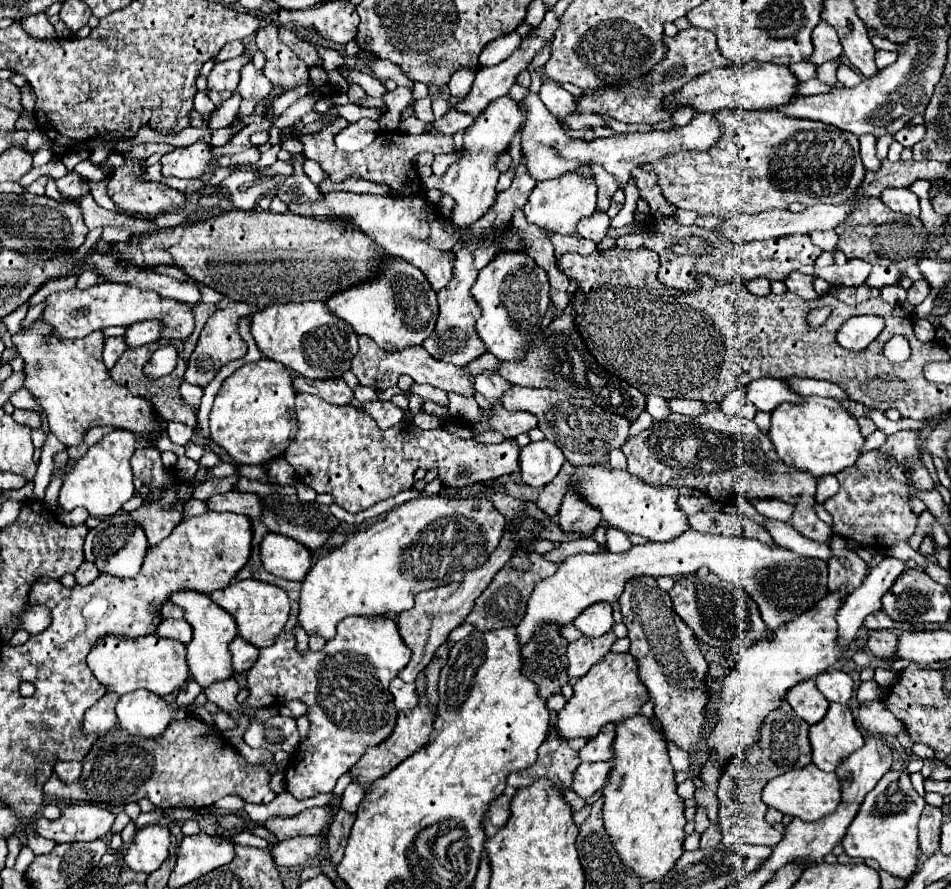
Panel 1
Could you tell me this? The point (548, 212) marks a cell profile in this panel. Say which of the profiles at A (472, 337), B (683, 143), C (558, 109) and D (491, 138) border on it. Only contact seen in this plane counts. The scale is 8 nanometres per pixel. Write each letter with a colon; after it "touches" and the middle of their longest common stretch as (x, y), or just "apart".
A: touches (529, 195)
B: touches (558, 176)
C: apart
D: apart

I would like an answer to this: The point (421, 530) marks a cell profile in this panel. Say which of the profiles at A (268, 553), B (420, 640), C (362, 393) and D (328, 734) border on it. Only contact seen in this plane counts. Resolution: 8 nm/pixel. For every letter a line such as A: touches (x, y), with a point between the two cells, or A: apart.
A: touches (309, 569)
B: touches (455, 581)
C: apart
D: touches (350, 616)

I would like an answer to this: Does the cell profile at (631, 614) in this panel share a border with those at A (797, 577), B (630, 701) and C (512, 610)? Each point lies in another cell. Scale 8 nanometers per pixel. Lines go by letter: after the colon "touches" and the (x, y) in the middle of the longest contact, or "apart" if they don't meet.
A: touches (631, 579)
B: touches (638, 673)
C: apart

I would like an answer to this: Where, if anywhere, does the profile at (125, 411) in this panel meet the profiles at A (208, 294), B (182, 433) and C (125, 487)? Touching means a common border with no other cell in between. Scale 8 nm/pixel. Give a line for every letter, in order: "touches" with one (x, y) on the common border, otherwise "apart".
A: apart
B: touches (172, 440)
C: touches (127, 430)

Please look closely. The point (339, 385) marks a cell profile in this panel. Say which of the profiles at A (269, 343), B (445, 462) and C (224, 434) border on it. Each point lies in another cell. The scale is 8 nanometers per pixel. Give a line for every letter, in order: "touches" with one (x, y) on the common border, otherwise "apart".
A: touches (314, 379)
B: touches (323, 399)
C: touches (292, 383)

